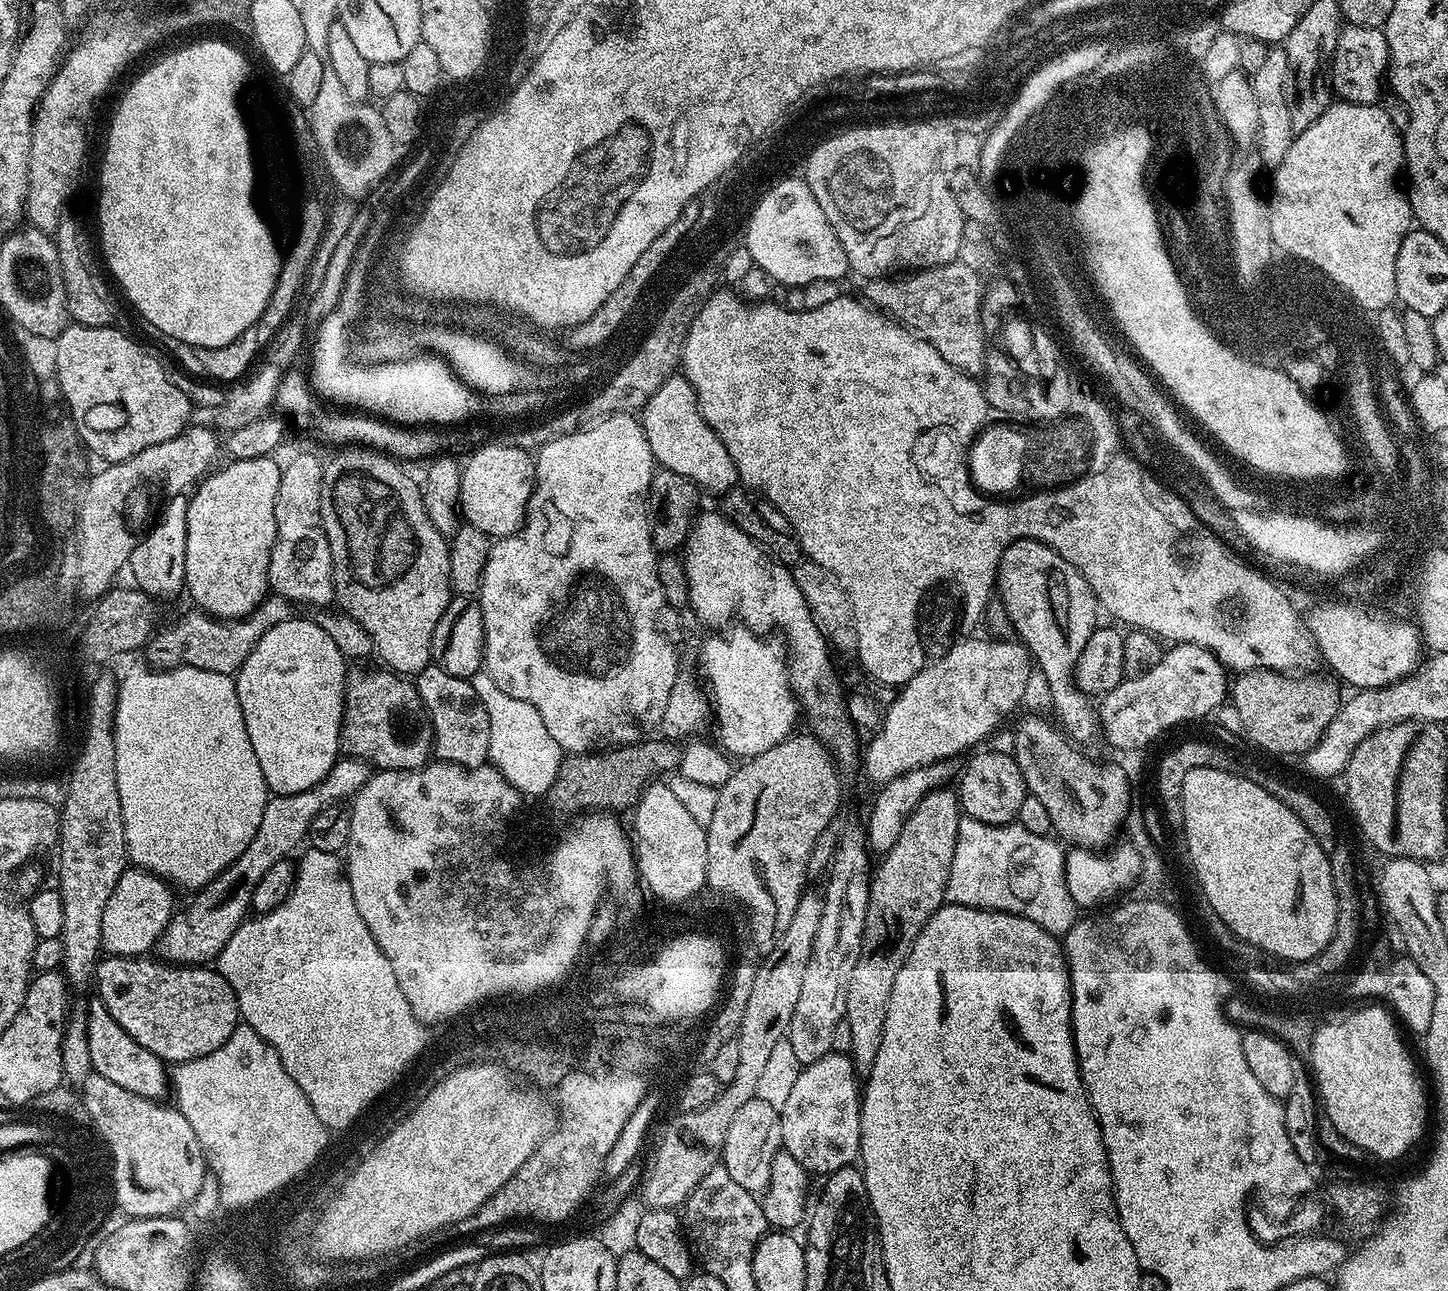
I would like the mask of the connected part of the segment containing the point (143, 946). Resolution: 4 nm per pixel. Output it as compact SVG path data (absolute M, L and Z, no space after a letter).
M135 866L125 870L122 878L118 878L118 886L114 886L114 894L110 894L106 910L102 913L101 949L110 956L143 957L151 953L174 915L172 892L173 885L153 872L145 872Z

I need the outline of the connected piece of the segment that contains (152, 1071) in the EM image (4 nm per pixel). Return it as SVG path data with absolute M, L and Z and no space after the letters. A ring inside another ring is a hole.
M99 998L93 999L92 1005L87 1005L88 1014L88 1045L93 1057L98 1058L98 1071L102 1078L110 1078L117 1086L132 1088L133 1091L143 1092L144 1095L158 1096L160 1092L170 1090L170 1072L165 1061L160 1060L146 1046L138 1046L114 1018L106 1010Z

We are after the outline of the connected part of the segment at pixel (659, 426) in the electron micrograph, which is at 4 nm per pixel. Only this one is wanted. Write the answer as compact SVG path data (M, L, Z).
M682 374L668 377L648 400L641 418L644 433L650 443L653 461L682 477L695 482L697 489L722 496L739 483L737 466L733 456L714 430L702 418L693 387Z

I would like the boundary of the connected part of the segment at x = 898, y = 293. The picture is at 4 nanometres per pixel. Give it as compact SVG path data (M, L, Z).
M955 259L951 264L943 264L937 268L922 268L899 278L872 278L862 293L863 299L871 307L887 314L891 319L901 323L910 332L915 332L921 340L925 340L938 350L938 354L950 362L959 372L967 372L973 376L980 366L980 330L977 328L976 307L979 299L976 276L969 271L970 266Z

